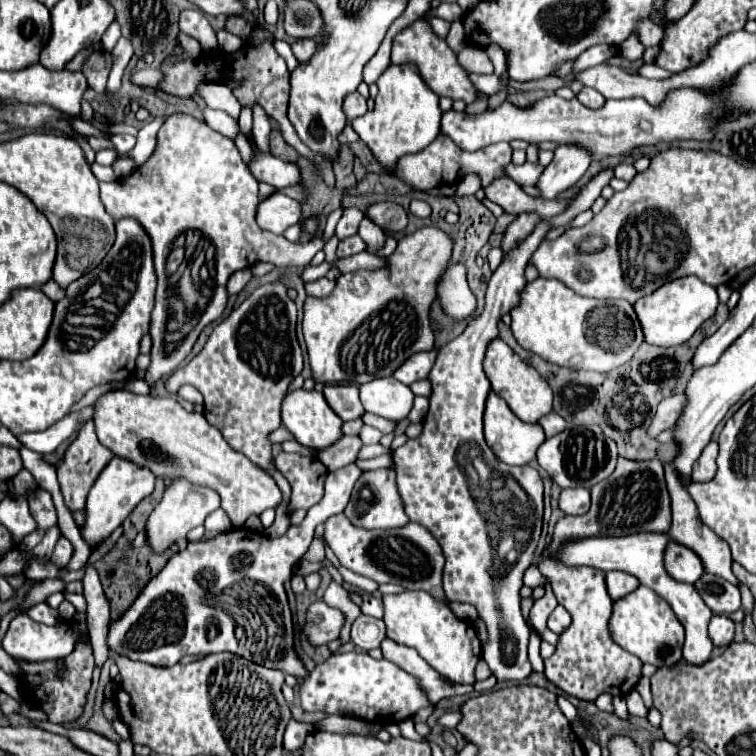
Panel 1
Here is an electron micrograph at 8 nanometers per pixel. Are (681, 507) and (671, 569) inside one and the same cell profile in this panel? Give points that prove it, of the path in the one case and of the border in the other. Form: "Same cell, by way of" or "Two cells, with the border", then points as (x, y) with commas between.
Two cells, with the border (669, 540), (674, 540), (676, 543), (680, 543), (680, 545), (694, 551), (702, 560), (705, 572)

